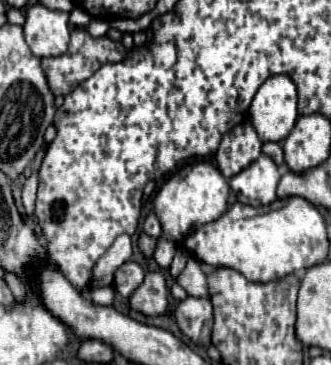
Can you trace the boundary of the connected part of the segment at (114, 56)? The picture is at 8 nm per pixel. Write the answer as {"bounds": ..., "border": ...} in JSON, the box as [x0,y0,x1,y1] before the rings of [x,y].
{"bounds":[42,28,126,96],"border":[[[72,28],[72,38],[70,38],[70,48],[66,54],[58,56],[58,58],[44,58],[42,60],[42,68],[48,76],[48,84],[50,84],[50,90],[58,96],[66,96],[70,94],[80,82],[84,82],[86,78],[90,78],[104,62],[118,62],[122,60],[126,54],[122,42],[116,42],[116,40],[110,40],[108,36],[100,36],[100,38],[94,38],[88,34],[86,28]]]}

